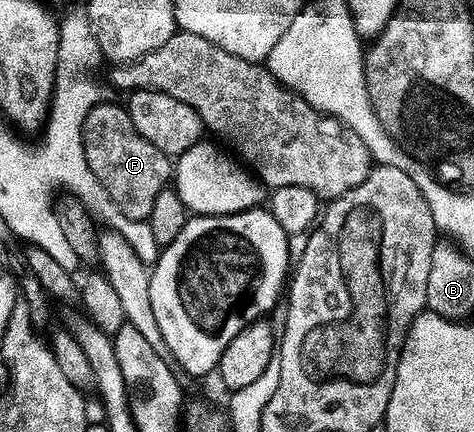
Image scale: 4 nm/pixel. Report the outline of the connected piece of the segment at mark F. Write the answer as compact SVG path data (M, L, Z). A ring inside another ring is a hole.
M104 100L93 107L87 117L83 143L89 168L109 192L111 199L121 208L126 218L145 220L153 212L157 192L168 189L173 178L173 162L168 154L151 144L134 127L126 105Z

